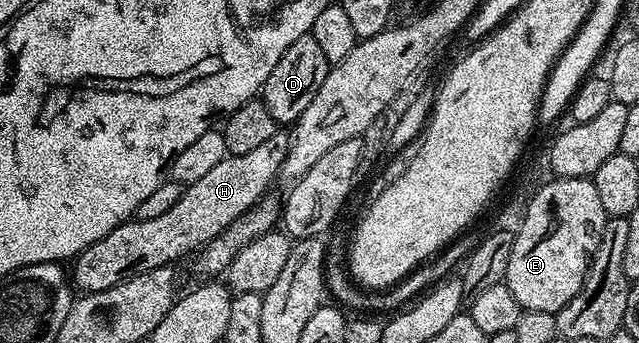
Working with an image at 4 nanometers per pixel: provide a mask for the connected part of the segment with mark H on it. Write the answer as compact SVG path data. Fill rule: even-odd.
M279 132L252 152L230 154L216 168L211 168L200 180L189 183L183 189L180 200L161 216L152 220L122 222L108 236L82 251L73 259L72 282L79 291L95 294L104 288L112 288L137 274L152 268L174 266L185 254L193 255L206 247L213 238L219 238L244 212L267 197L270 185L279 181L282 165L288 156L290 138Z

